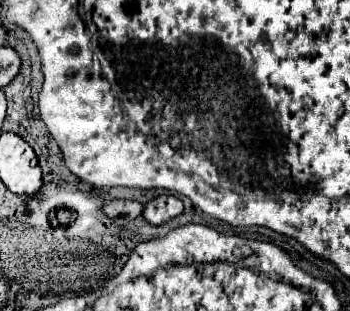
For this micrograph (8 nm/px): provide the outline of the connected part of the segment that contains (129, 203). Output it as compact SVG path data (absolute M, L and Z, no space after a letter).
M113 200L109 204L105 204L103 212L109 218L117 218L117 216L129 216L129 218L137 218L143 214L143 204L133 202L133 200Z

